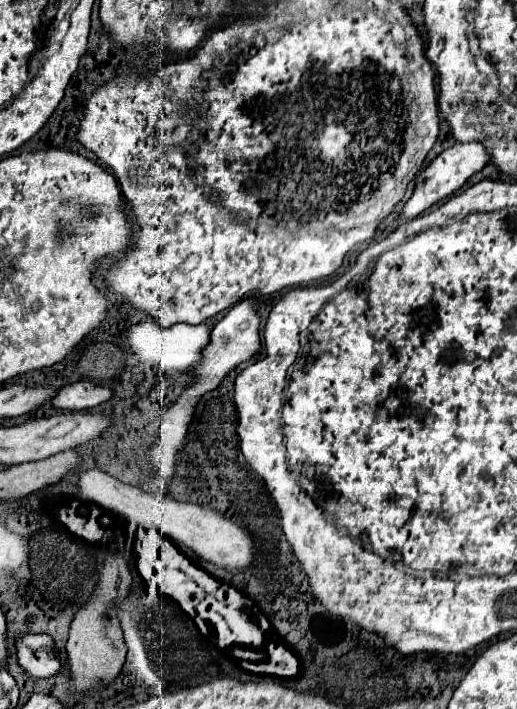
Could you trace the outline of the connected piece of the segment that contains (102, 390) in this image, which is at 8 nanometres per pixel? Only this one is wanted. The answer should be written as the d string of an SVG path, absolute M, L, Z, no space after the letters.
M77 382L65 386L57 392L57 398L51 402L53 408L59 410L87 410L107 402L113 396L113 390L107 386L99 386L93 382Z

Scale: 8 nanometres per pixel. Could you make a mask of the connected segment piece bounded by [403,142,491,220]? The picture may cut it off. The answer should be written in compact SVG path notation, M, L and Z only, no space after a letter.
M457 142L453 144L451 148L443 150L427 168L425 172L419 176L419 182L415 186L415 192L413 196L409 198L409 202L403 206L403 216L405 218L417 218L419 214L423 214L425 210L429 210L433 204L437 204L439 200L451 196L453 192L457 192L459 188L463 188L463 184L473 176L477 174L487 162L491 160L489 152L485 150L483 144L479 142Z

